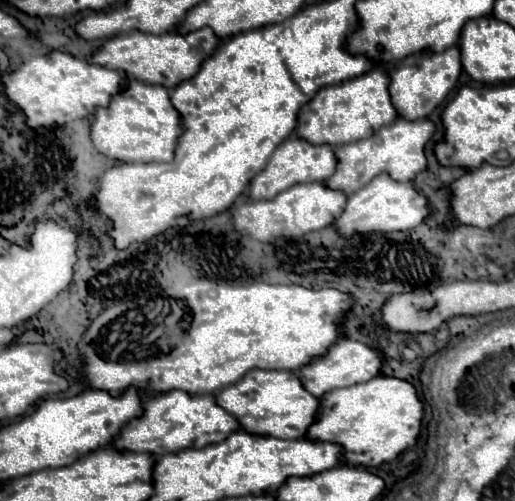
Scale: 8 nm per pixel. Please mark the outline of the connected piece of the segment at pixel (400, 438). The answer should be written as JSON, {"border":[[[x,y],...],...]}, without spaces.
{"border":[[[378,375],[368,383],[326,393],[320,399],[320,411],[316,423],[308,429],[308,437],[340,443],[344,447],[344,459],[348,465],[376,467],[396,459],[404,449],[418,443],[422,415],[424,405],[418,399],[412,383],[398,377]]]}

